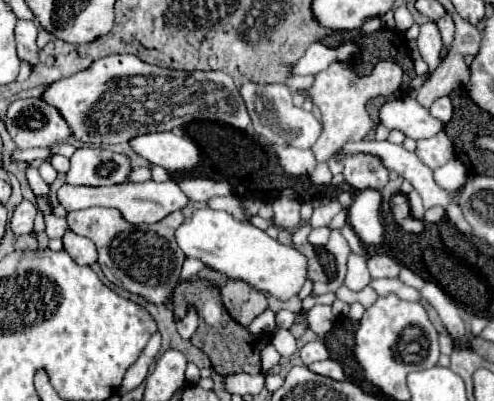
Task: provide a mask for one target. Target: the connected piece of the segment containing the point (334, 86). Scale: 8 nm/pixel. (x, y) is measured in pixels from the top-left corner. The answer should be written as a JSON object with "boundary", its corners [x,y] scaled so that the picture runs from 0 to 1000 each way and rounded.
{"boundary":[[[773,150],[757,165],[757,175],[745,190],[729,190],[717,165],[700,165],[696,155],[676,155],[648,185],[640,185],[636,214],[623,224],[632,239],[632,254],[652,279],[652,339],[632,364],[636,389],[644,404],[664,404],[700,354],[725,354],[737,349],[745,329],[761,334],[761,349],[781,349],[785,324],[769,304],[753,304],[753,294],[741,279],[741,259],[753,244],[765,239],[785,242],[802,229],[814,209],[814,170],[794,150]]]}

